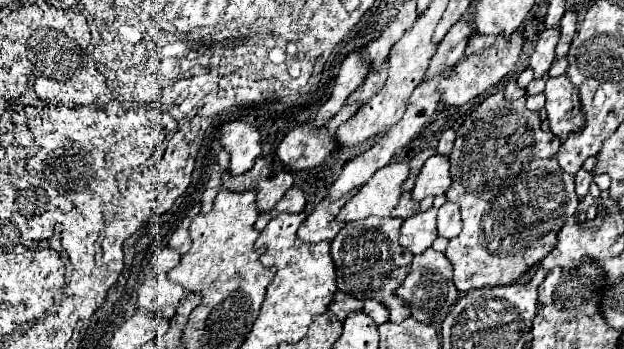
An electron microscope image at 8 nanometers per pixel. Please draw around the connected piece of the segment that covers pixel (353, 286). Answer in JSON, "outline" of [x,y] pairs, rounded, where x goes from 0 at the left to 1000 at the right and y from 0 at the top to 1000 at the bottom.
{"outline":[[[588,625],[579,636],[556,636],[530,699],[530,734],[540,768],[540,819],[546,837],[566,854],[601,854],[614,865],[627,894],[627,923],[646,923],[659,905],[659,883],[636,848],[636,825],[646,814],[659,774],[662,728],[639,699],[639,625]]]}

